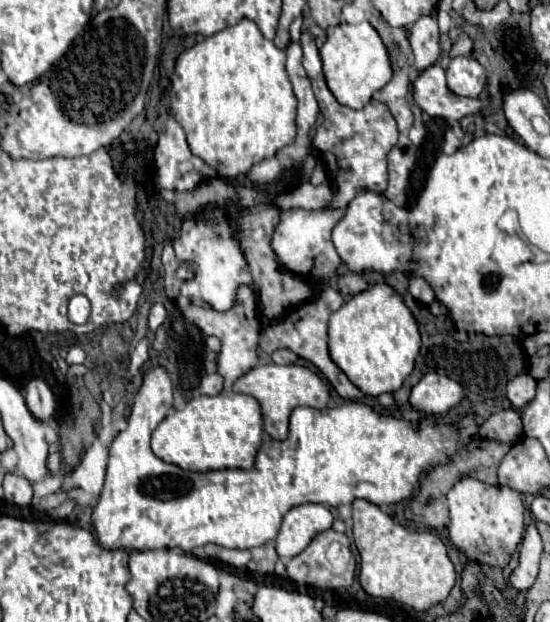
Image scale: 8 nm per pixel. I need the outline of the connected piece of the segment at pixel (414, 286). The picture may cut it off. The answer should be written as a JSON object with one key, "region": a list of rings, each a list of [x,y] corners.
{"region":[[[410,275],[410,293],[416,301],[422,301],[422,303],[432,303],[434,299],[434,291],[430,287],[430,283],[424,279],[424,277],[416,277],[416,275]]]}

